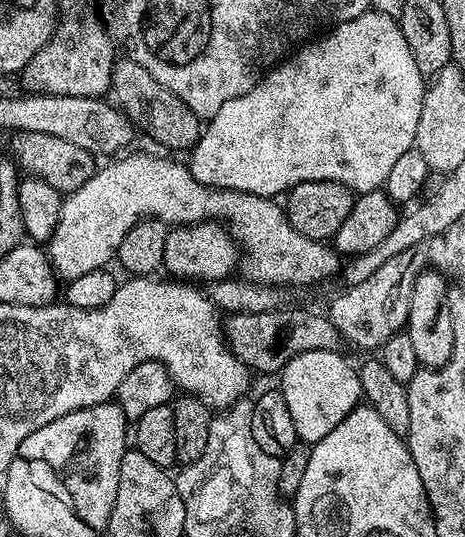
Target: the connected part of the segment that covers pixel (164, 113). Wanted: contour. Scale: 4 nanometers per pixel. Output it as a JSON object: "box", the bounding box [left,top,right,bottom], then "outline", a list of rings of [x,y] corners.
{"box":[110,56,204,151],"outline":[[[123,56],[115,60],[110,76],[110,92],[113,104],[122,110],[122,114],[130,120],[130,124],[142,129],[154,141],[159,141],[163,145],[163,150],[183,149],[189,151],[198,142],[198,136],[202,134],[204,125],[200,118],[194,114],[192,107],[184,103],[168,87],[156,83],[140,63],[136,63],[131,57]]]}

